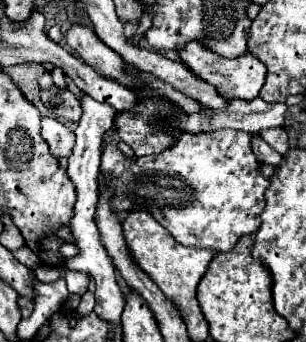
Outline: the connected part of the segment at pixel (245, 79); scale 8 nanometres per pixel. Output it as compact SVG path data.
M187 42L177 54L179 54L179 60L185 66L189 66L189 70L193 74L197 74L197 78L215 86L217 94L221 94L225 100L241 98L241 100L249 102L259 96L259 90L265 84L265 74L267 74L265 64L259 62L257 58L253 58L253 54L249 54L249 52L245 52L243 56L237 56L237 58L223 58L199 42Z

